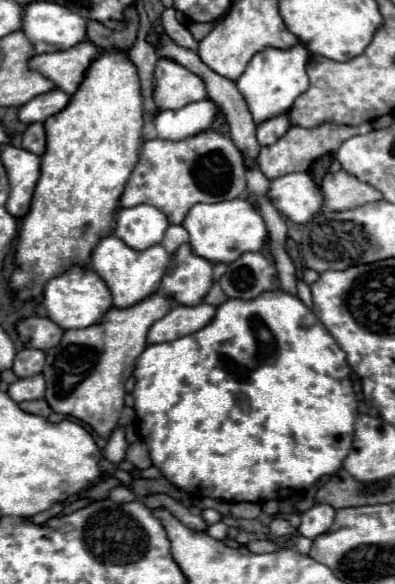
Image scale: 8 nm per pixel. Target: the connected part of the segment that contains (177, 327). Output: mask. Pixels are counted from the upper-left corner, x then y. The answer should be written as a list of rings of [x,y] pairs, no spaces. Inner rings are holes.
[[[209,304],[199,306],[171,306],[169,312],[157,320],[147,334],[147,344],[157,342],[169,342],[187,334],[193,334],[195,330],[201,330],[215,314],[215,308]]]

